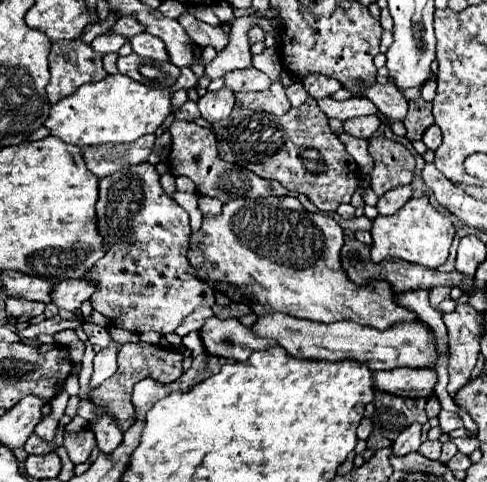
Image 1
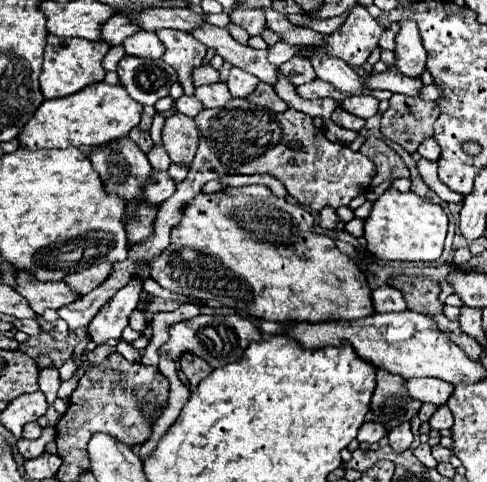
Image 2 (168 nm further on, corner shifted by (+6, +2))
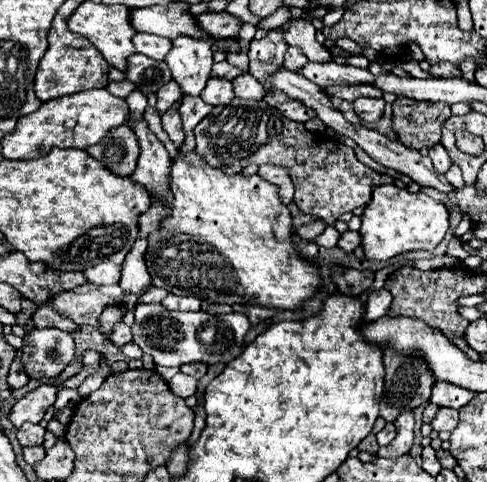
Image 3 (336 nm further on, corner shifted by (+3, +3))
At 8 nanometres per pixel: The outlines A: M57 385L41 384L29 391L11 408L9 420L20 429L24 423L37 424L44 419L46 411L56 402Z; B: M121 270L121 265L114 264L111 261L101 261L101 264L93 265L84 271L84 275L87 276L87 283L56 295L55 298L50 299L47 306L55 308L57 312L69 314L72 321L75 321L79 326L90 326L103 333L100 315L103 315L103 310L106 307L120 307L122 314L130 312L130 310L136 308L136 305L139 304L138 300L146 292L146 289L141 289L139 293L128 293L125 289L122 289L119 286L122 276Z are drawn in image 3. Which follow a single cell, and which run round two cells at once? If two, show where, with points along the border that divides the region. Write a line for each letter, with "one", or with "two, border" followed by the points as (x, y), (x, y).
A: one
B: two, border (87, 283), (103, 284), (118, 284)

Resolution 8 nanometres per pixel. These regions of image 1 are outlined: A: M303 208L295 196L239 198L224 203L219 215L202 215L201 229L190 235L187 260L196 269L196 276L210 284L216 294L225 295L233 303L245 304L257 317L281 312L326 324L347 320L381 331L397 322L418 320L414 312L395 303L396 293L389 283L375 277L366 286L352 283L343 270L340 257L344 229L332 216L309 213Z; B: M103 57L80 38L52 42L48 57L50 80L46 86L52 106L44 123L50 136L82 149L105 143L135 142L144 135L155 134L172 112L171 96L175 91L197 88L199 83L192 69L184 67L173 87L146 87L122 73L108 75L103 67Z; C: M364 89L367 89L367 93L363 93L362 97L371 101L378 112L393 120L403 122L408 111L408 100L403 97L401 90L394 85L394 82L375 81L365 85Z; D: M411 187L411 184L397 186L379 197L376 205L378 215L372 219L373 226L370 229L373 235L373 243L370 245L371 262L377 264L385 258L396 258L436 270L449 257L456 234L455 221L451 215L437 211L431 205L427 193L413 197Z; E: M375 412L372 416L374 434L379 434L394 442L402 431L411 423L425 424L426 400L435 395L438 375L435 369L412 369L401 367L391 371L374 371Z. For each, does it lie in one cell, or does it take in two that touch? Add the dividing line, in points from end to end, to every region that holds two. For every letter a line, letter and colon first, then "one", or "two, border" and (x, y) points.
A: one
B: two, border (107, 76), (100, 80), (81, 84), (73, 92), (52, 105)
C: one
D: two, border (412, 196), (395, 212), (391, 214), (378, 214)
E: two, border (374, 390), (378, 389), (404, 397), (419, 397), (425, 400)

